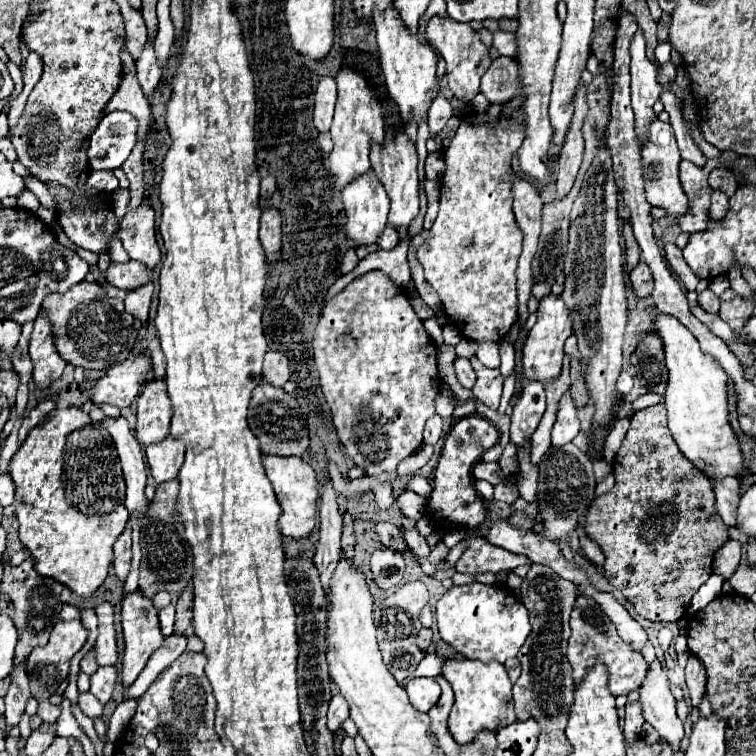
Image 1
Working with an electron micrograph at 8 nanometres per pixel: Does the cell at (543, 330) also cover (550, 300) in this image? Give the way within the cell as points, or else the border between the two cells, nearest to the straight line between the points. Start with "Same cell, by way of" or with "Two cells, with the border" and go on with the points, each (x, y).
Same cell, by way of (545, 317)

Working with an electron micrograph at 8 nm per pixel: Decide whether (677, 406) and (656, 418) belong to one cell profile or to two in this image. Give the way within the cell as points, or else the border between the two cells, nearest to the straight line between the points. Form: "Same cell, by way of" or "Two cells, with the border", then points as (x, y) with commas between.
Two cells, with the border (663, 402), (667, 409), (667, 422), (670, 433), (678, 444), (683, 458), (690, 462)

